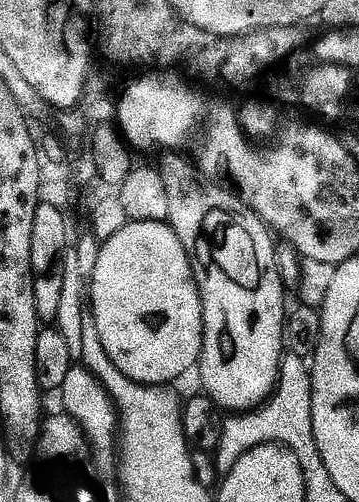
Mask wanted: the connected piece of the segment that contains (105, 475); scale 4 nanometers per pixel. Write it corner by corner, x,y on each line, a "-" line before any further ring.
78,364
69,367
59,391
59,397
61,397
60,409
68,414
85,434
85,440
88,449
92,451
91,458
94,458
93,464
100,480
107,486
112,483
114,485
119,468
119,419
113,399
102,388
96,376
84,365
78,366

